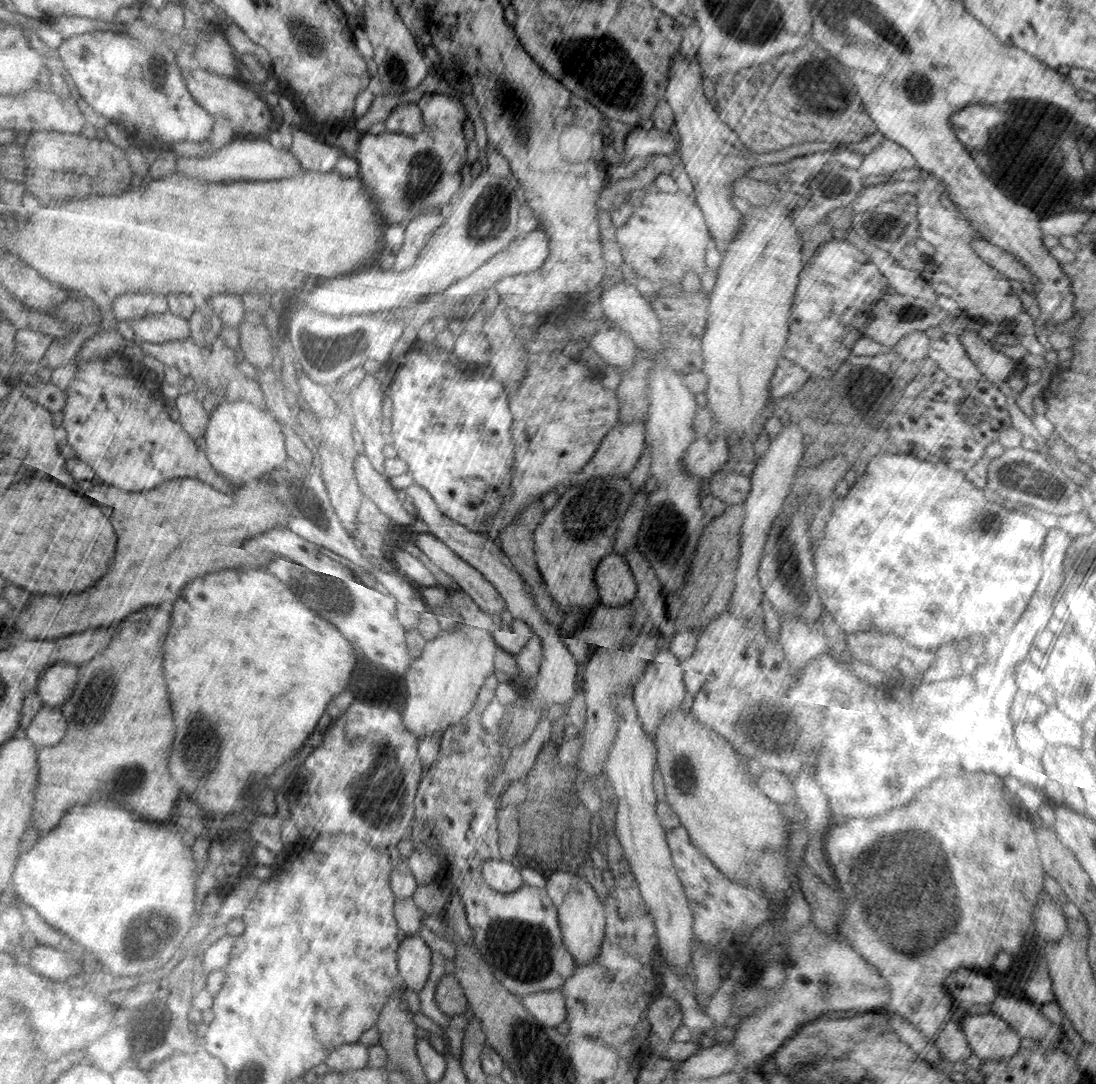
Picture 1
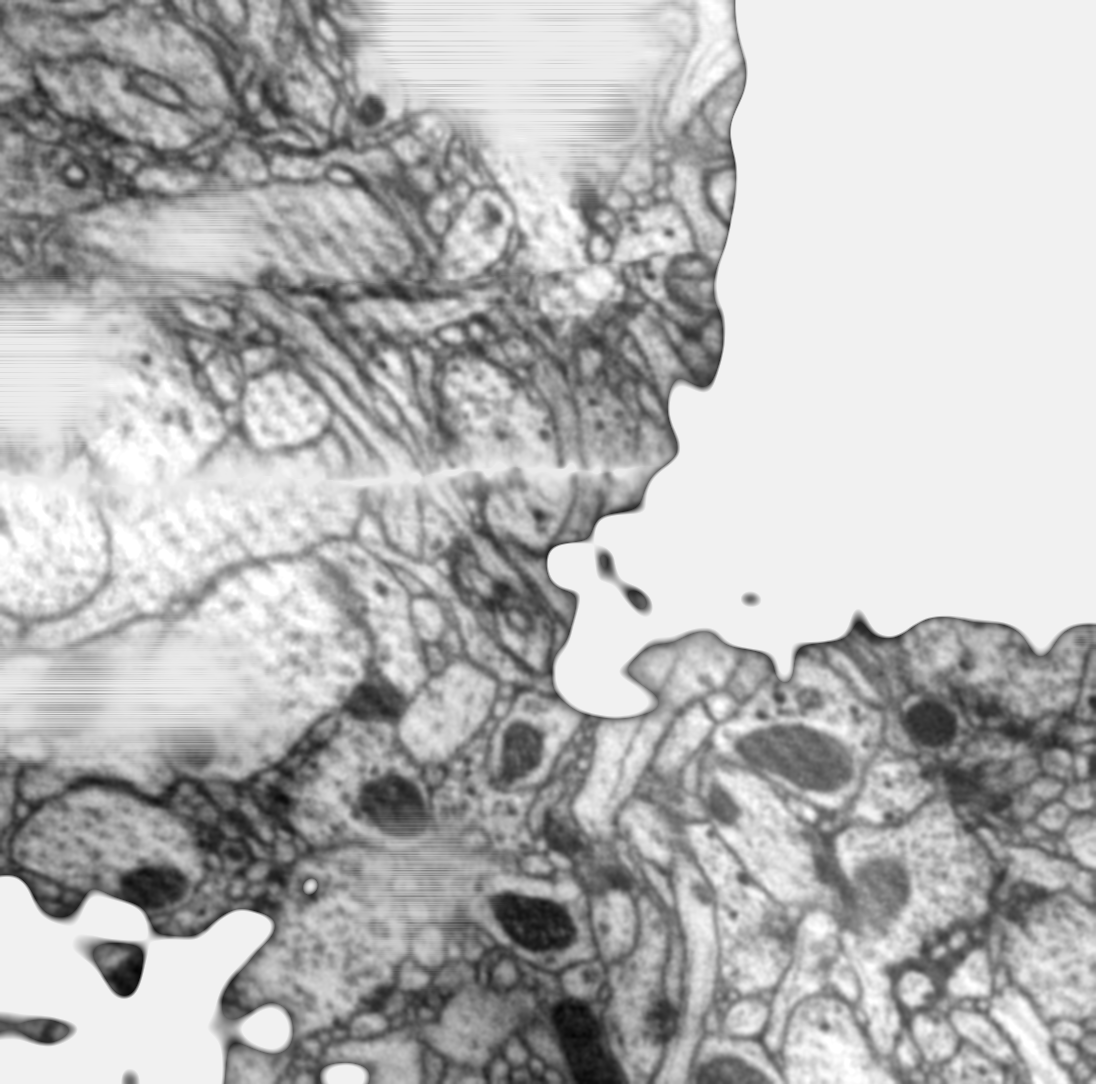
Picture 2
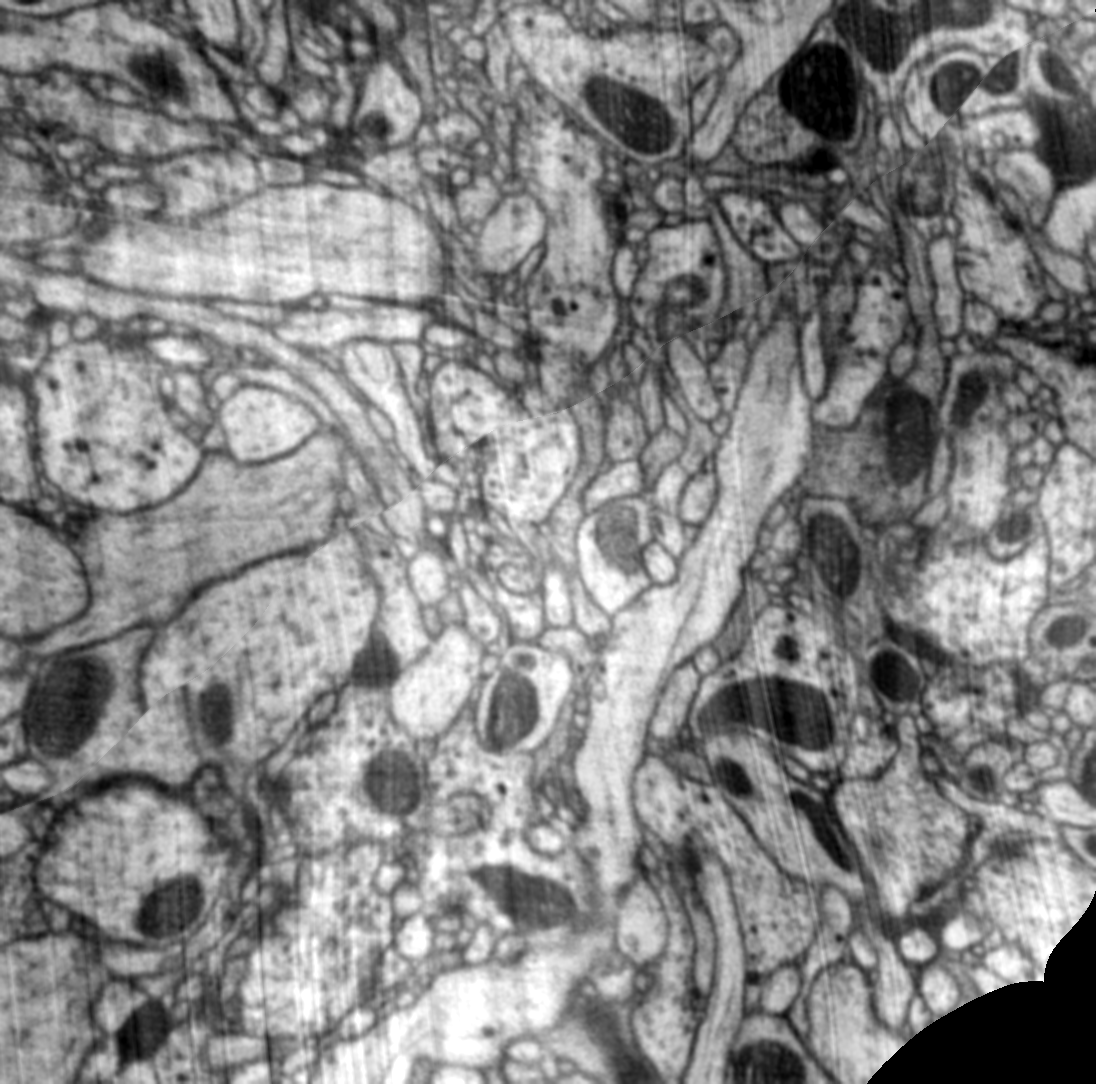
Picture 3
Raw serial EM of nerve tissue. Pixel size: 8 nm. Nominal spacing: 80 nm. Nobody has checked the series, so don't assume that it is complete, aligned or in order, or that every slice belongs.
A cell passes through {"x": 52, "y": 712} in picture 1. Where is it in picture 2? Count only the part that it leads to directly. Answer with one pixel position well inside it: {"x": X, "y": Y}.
{"x": 34, "y": 749}

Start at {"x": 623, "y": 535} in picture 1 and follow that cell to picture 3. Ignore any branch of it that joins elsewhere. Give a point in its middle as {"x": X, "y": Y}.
{"x": 667, "y": 494}

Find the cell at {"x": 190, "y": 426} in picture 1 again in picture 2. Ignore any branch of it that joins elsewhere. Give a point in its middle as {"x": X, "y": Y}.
{"x": 225, "y": 382}

